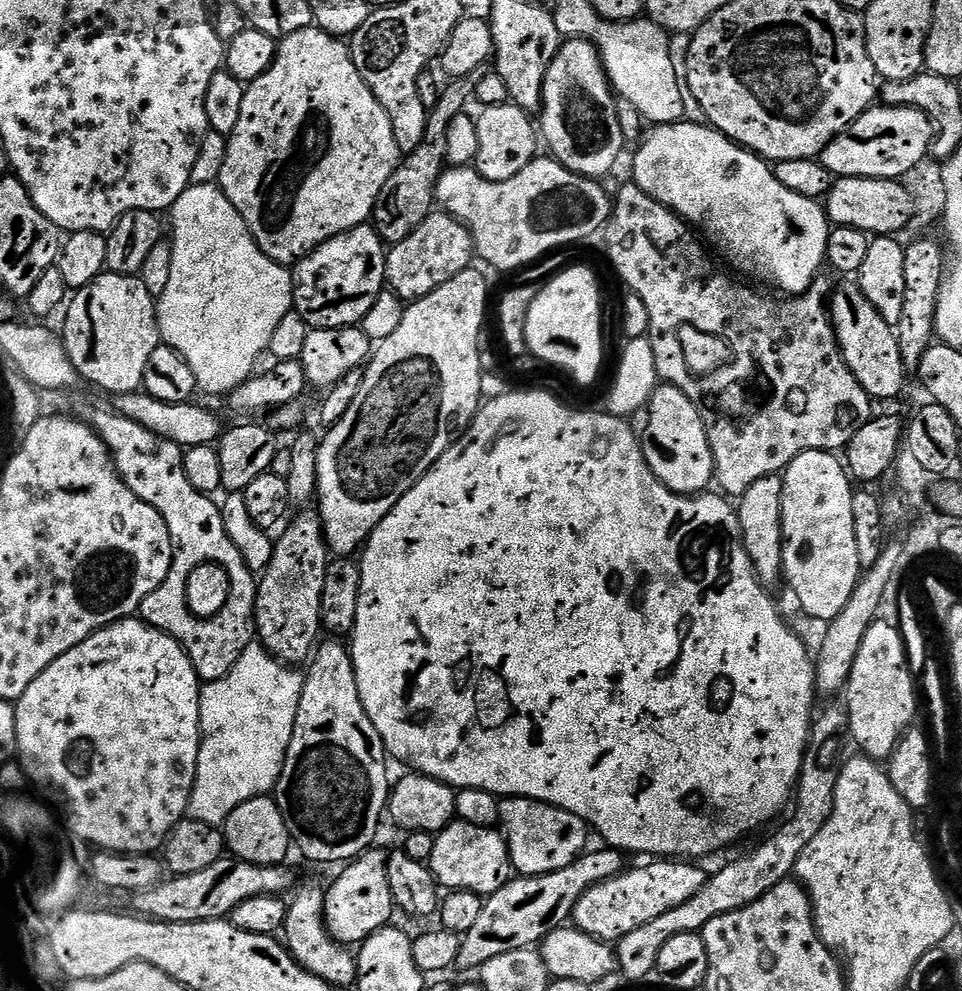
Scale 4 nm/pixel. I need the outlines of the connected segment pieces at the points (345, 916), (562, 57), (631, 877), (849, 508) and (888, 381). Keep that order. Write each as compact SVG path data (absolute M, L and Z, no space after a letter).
M373 846L351 861L332 889L327 889L324 911L331 931L345 945L359 946L371 938L379 928L389 927L393 923L392 915L398 911L398 905L396 896L392 893L389 867L389 853L384 853L380 846Z
M565 39L560 45L554 62L550 62L550 70L544 79L544 102L538 116L538 132L548 143L551 155L562 166L566 166L579 176L604 178L608 171L620 160L620 151L626 147L624 131L616 109L617 97L613 86L604 70L603 58L599 50L588 40Z
M660 858L655 862L644 862L641 868L629 867L614 878L596 884L582 896L572 911L575 927L588 935L607 942L618 942L626 934L654 922L654 918L682 906L694 898L709 880L709 873L703 872L696 862L677 862L672 858Z
M810 450L798 454L782 473L782 576L785 581L788 579L801 610L821 622L838 618L846 610L846 602L850 602L850 594L854 594L862 575L855 537L854 484L838 457L830 452Z
M855 282L837 286L836 293L830 296L830 311L844 361L850 366L854 378L858 378L873 401L894 399L904 388L906 369L893 325L885 322L882 314L870 306L866 294L862 294L859 284Z

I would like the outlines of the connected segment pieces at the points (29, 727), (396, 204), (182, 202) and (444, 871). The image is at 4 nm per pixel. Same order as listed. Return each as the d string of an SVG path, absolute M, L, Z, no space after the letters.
M139 618L117 620L115 624L107 624L90 638L86 638L74 650L62 654L34 682L30 682L27 690L15 701L17 716L18 756L29 777L40 784L45 784L52 792L57 792L64 799L68 812L80 832L88 840L100 844L101 849L118 852L152 852L159 849L162 842L172 835L172 829L185 819L192 803L192 787L196 784L196 767L202 733L200 731L200 693L202 681L192 664L188 651L166 632L144 623Z
M489 63L483 64L478 67L477 70L471 71L470 74L455 77L450 83L450 86L446 86L434 108L429 111L428 122L426 128L426 134L423 136L423 141L419 146L409 153L402 162L402 165L396 169L394 175L390 180L386 182L386 186L383 187L383 192L379 196L379 202L376 204L376 211L373 212L373 221L376 231L381 236L381 239L389 245L397 244L400 241L405 241L422 224L422 222L432 214L435 207L436 198L436 186L440 181L441 174L446 170L447 165L447 139L446 136L449 133L450 122L454 118L460 116L467 108L466 104L476 95L477 86L488 77L492 71Z
M215 183L189 186L172 204L170 215L172 215L172 228L170 224L170 236L172 232L172 237L170 237L170 243L172 253L174 254L174 262L170 266L170 286L166 286L166 290L158 298L156 305L156 320L160 324L160 338L169 348L172 348L178 354L182 354L182 358L186 358L190 370L194 370L197 385L203 391L205 388L206 391L223 397L225 394L233 392L238 386L245 384L248 377L257 371L256 363L259 362L260 355L263 352L267 353L269 351L274 338L274 330L278 330L278 322L282 322L282 318L286 318L286 314L293 311L292 290L294 287L294 276L285 265L274 262L260 249L256 239L252 237L252 231L246 226L242 214L238 214L238 210L230 202L230 198L226 198L224 189Z
M456 818L441 828L433 840L436 841L432 844L430 867L445 889L477 892L487 898L513 879L512 855L503 831L483 828Z

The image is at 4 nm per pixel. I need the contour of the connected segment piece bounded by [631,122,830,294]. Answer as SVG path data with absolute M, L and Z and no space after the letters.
M657 124L651 130L649 136L647 133L639 141L640 149L632 160L631 176L647 196L666 205L681 220L703 233L706 240L708 235L707 243L717 244L721 254L734 267L769 280L774 287L784 291L781 293L803 294L813 287L828 254L830 221L821 201L802 198L802 194L786 190L786 186L778 182L775 171L761 157L735 144L708 124Z

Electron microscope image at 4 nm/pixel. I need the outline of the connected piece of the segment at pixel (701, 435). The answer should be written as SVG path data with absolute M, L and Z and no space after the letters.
M661 383L646 409L648 440L643 441L644 457L654 474L675 492L700 494L713 483L716 459L708 437L706 417L685 392L673 384Z

